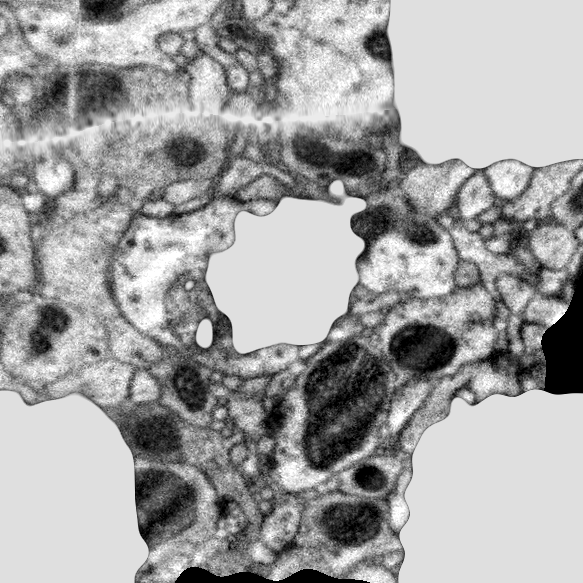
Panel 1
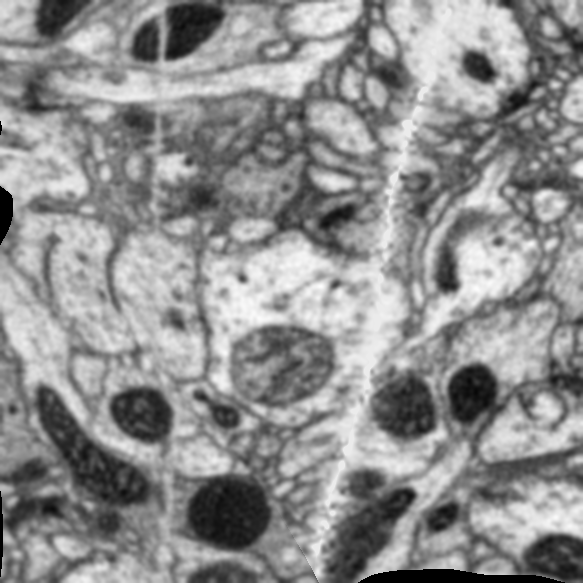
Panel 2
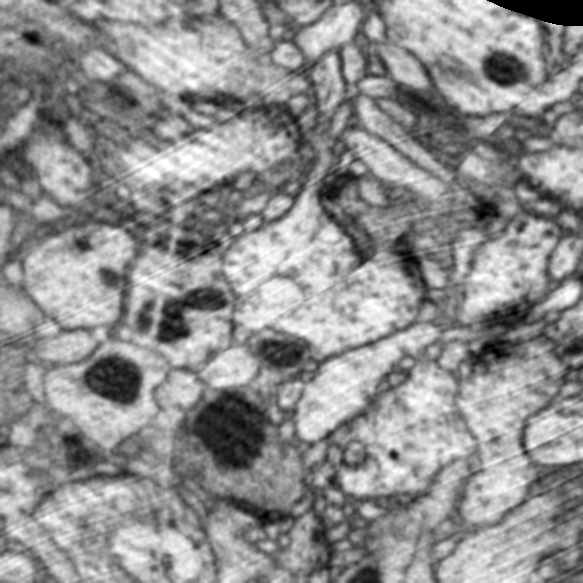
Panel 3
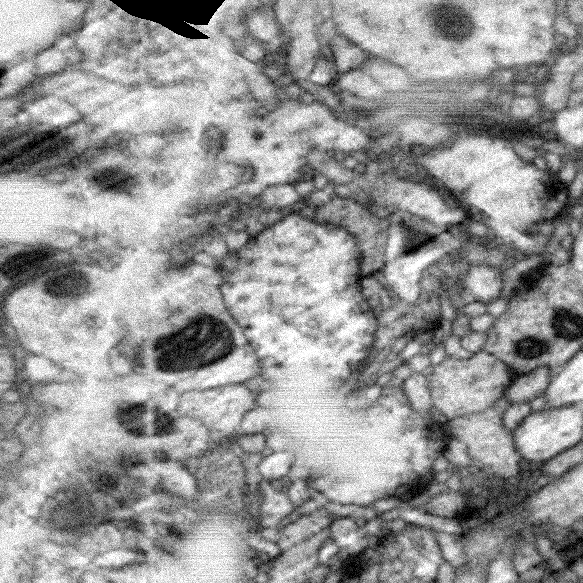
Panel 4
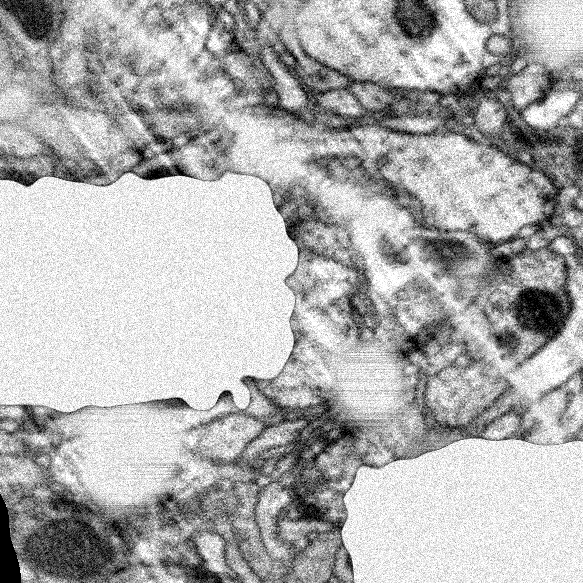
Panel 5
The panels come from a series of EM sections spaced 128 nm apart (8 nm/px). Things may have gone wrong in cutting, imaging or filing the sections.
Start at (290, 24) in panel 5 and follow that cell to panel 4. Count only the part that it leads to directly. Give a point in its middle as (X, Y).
(347, 57)

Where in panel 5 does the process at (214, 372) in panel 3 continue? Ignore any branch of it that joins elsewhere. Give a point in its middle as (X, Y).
(226, 440)

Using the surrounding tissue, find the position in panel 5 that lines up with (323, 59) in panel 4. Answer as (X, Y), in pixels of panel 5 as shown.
(290, 82)

